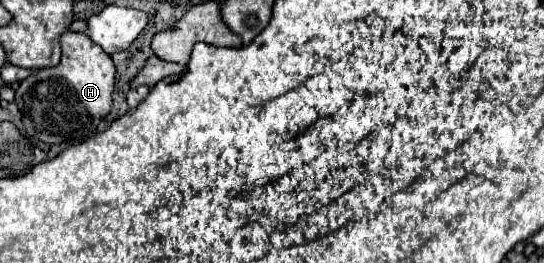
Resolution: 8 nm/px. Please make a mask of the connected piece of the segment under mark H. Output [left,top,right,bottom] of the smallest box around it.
[16,32,116,146]

